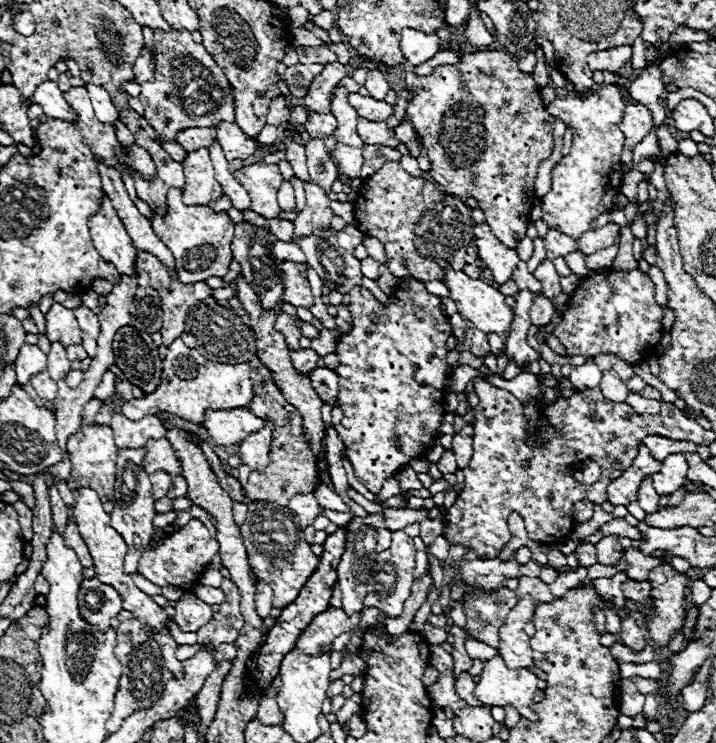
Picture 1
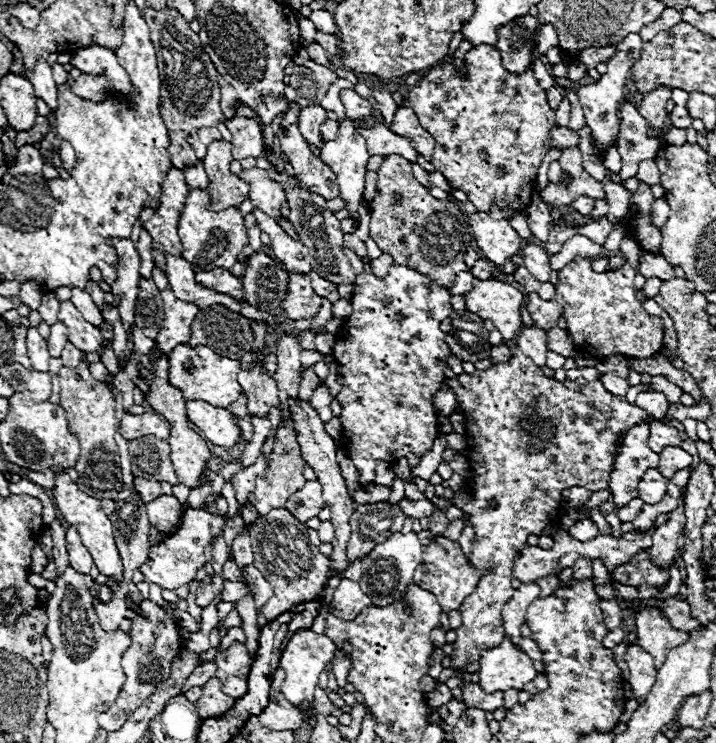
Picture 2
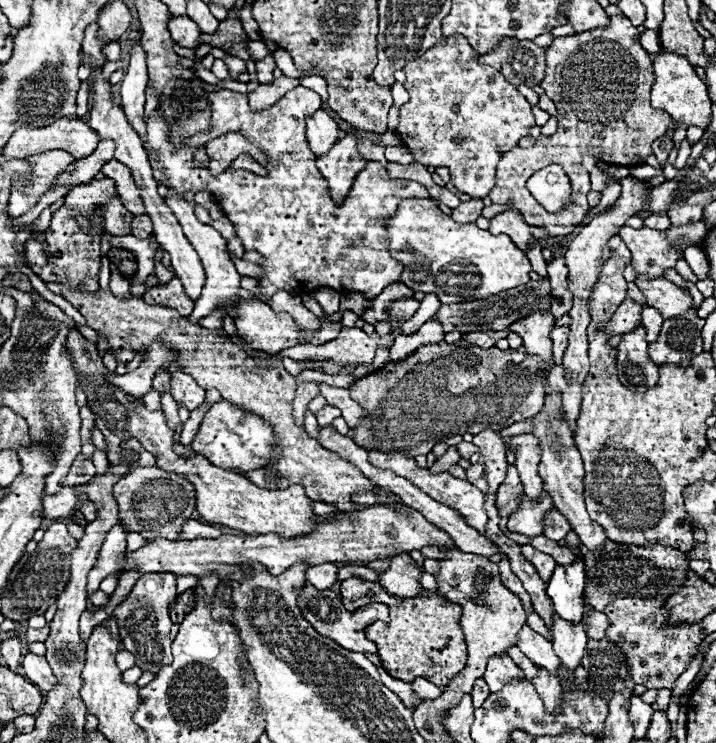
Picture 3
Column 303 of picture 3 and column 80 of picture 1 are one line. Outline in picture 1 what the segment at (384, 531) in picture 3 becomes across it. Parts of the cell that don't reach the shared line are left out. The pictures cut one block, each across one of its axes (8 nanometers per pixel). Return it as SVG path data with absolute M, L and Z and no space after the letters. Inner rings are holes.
M68 522L68 526L66 526L64 544L66 544L68 548L76 550L76 554L78 554L78 558L80 558L80 562L82 562L84 568L92 568L92 558L90 558L90 554L88 554L88 548L86 548L82 536L78 534L78 528L76 528L74 522Z

